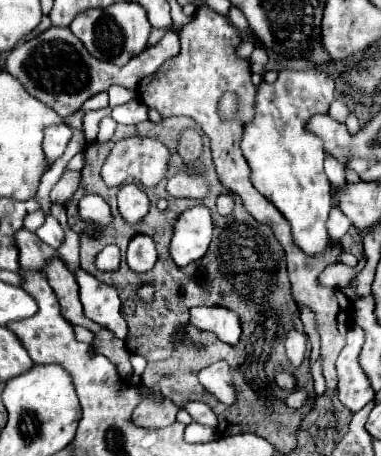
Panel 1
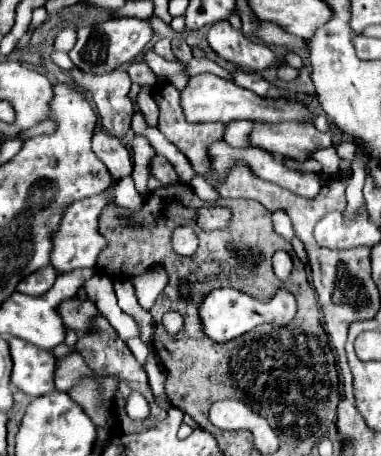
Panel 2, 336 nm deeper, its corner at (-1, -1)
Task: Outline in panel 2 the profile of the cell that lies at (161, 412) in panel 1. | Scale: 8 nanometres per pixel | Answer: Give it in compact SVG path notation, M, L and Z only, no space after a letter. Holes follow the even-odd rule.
M96 316L94 318L94 328L90 334L82 334L78 344L76 344L76 352L82 354L84 362L88 364L88 368L92 368L92 372L96 374L102 374L102 376L118 376L120 378L120 384L118 384L118 392L114 396L114 404L116 404L116 412L118 412L118 420L120 420L120 428L124 434L132 434L132 432L142 432L146 428L152 428L156 426L160 420L167 417L167 412L160 409L154 403L154 396L150 386L148 386L148 376L144 372L144 368L138 364L138 360L134 358L134 354L128 350L126 342L120 340L120 336L116 336L116 330L110 326L110 322L104 318L104 316ZM130 390L140 390L144 394L145 399L149 402L151 410L148 420L144 422L134 422L126 416L124 412L124 404L126 404L126 398L130 394Z

